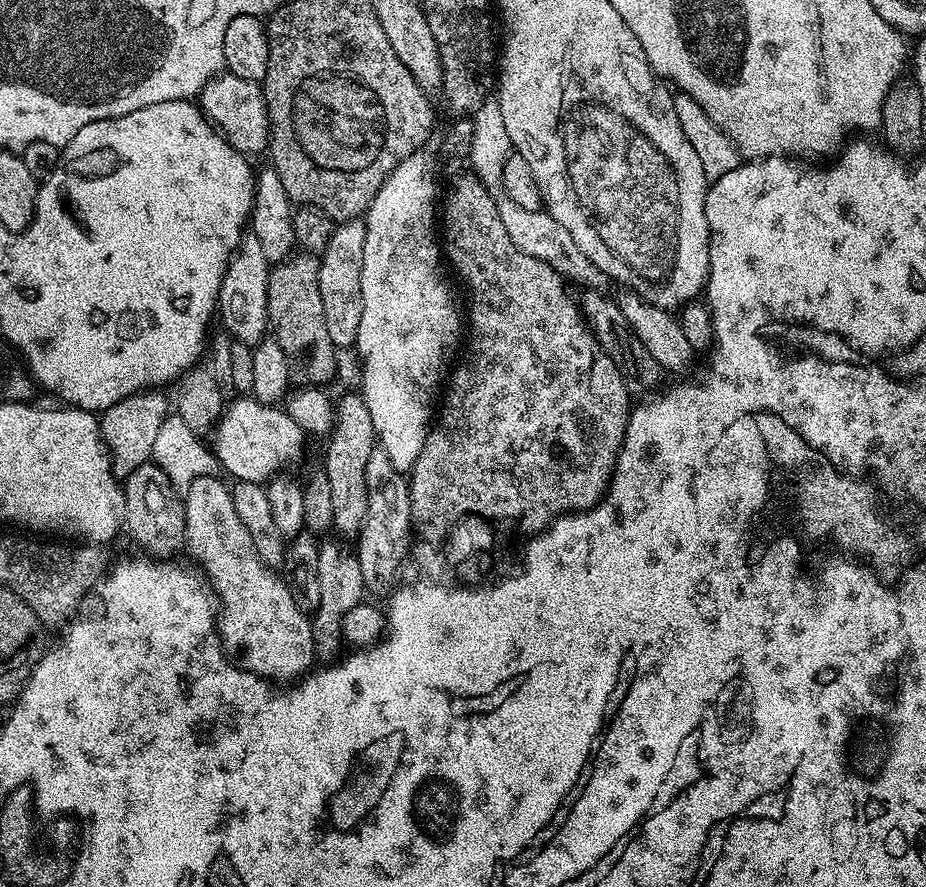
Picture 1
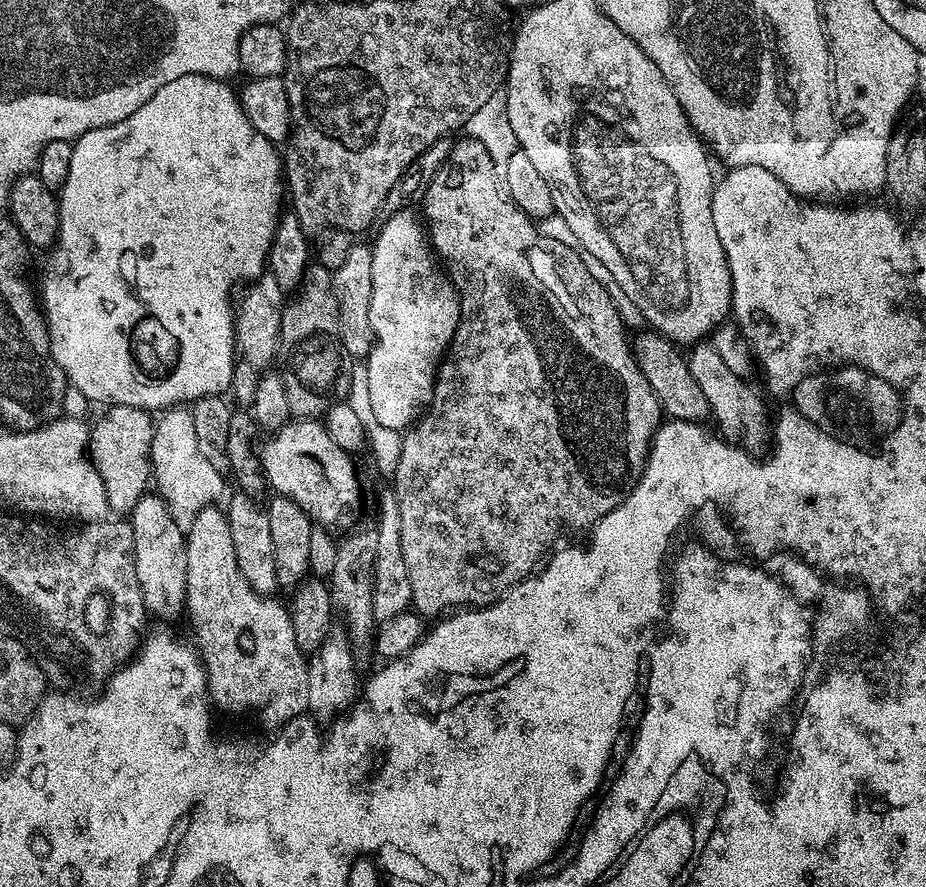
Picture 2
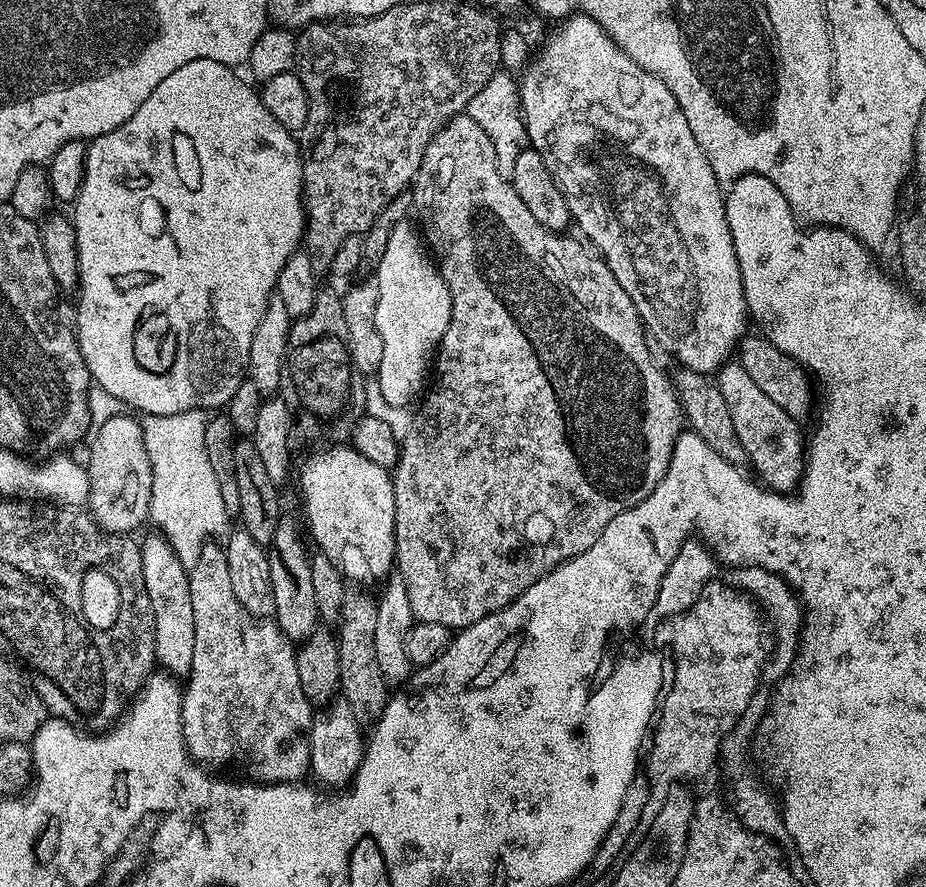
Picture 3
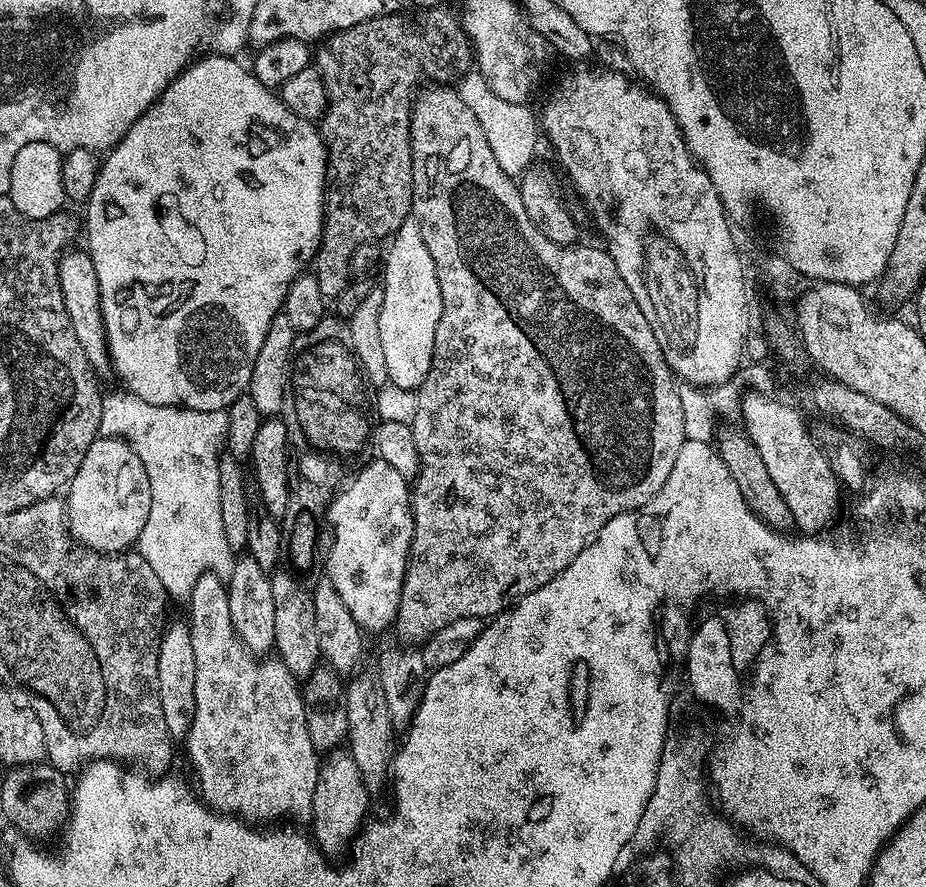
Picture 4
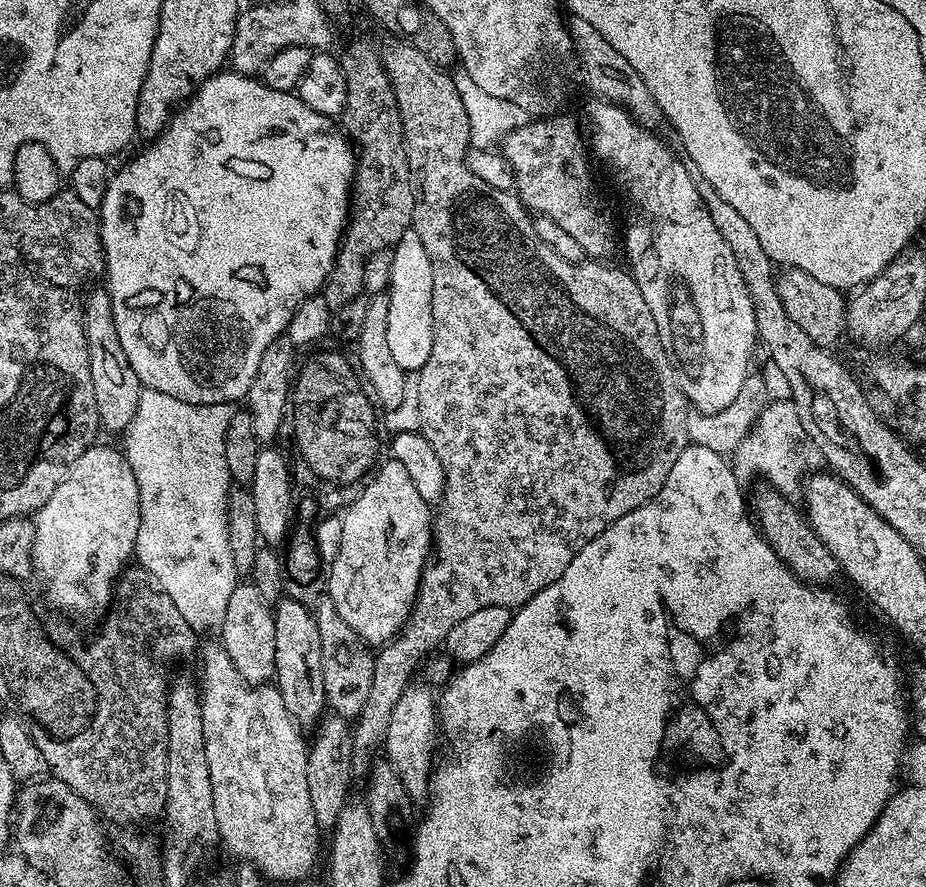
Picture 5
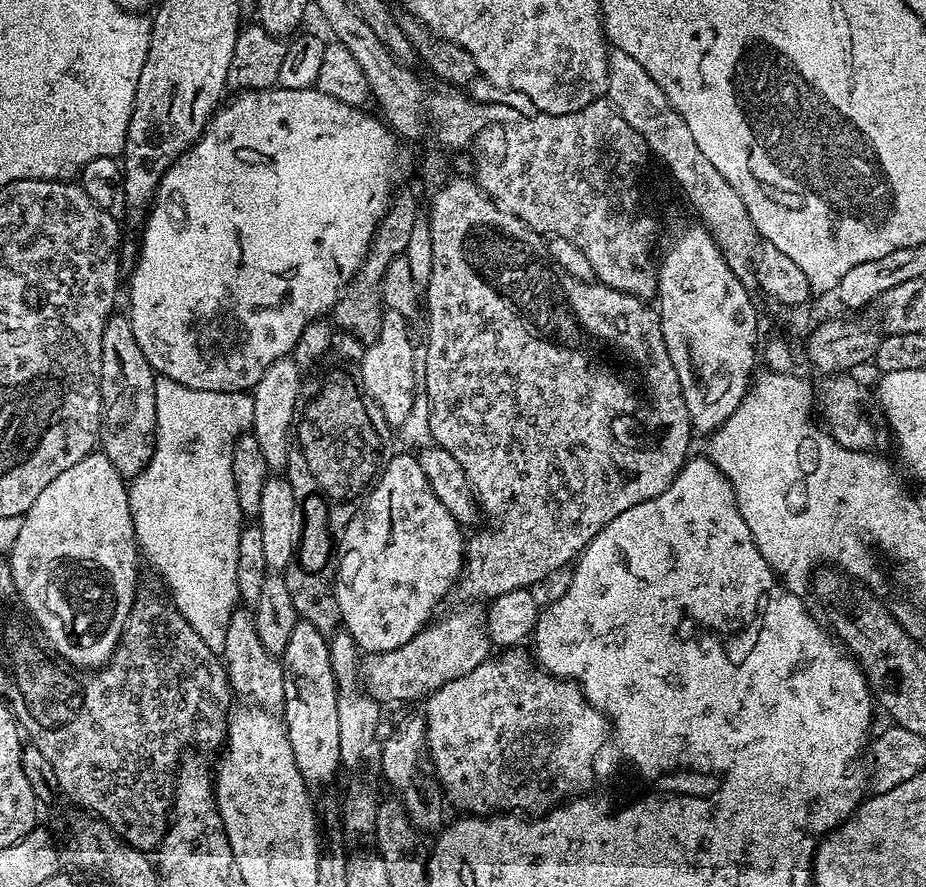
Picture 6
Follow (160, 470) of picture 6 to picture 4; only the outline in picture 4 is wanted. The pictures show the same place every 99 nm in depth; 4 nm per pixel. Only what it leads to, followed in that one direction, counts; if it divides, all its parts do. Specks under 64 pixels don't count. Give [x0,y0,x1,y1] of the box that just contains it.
[100,392,234,602]

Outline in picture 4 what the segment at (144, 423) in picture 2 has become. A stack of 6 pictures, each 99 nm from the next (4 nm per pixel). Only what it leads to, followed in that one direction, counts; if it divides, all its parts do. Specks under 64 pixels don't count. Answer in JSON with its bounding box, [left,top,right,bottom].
[66,436,150,552]

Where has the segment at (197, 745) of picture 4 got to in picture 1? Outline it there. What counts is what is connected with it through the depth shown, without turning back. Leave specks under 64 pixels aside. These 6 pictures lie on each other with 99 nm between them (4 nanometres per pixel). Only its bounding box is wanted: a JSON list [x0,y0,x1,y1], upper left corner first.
[182,475,317,682]

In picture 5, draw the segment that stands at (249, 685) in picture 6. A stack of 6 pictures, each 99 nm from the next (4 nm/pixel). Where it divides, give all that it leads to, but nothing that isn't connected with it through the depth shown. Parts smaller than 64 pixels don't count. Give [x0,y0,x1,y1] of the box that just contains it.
[218,582,276,684]

